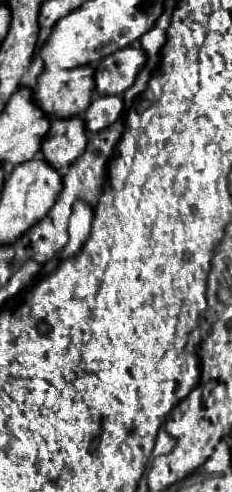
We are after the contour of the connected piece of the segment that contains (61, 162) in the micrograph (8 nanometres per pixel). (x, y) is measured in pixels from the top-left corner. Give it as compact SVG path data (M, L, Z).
M51 118L51 130L43 140L43 156L57 170L67 168L75 158L79 158L87 146L87 128L83 118Z

